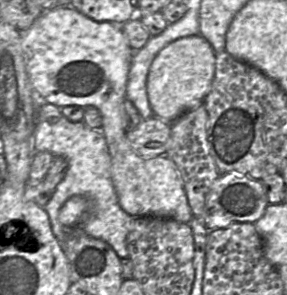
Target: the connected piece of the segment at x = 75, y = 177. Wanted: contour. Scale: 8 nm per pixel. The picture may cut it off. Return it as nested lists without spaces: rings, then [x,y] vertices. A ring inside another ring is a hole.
[[[41,102],[34,129],[34,151],[48,151],[55,157],[63,157],[68,163],[64,178],[56,186],[51,199],[44,207],[57,240],[63,242],[67,235],[84,231],[87,235],[108,243],[121,259],[128,258],[126,239],[135,218],[127,214],[119,204],[111,177],[109,148],[102,132],[89,128],[83,121],[71,122],[63,116],[61,108]],[[74,195],[84,196],[90,201],[89,213],[77,227],[65,227],[59,222],[59,212],[64,203]]]

